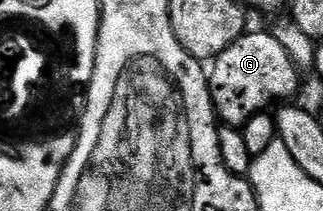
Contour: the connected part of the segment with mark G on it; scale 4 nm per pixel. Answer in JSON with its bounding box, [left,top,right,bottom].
[209,30,299,128]

